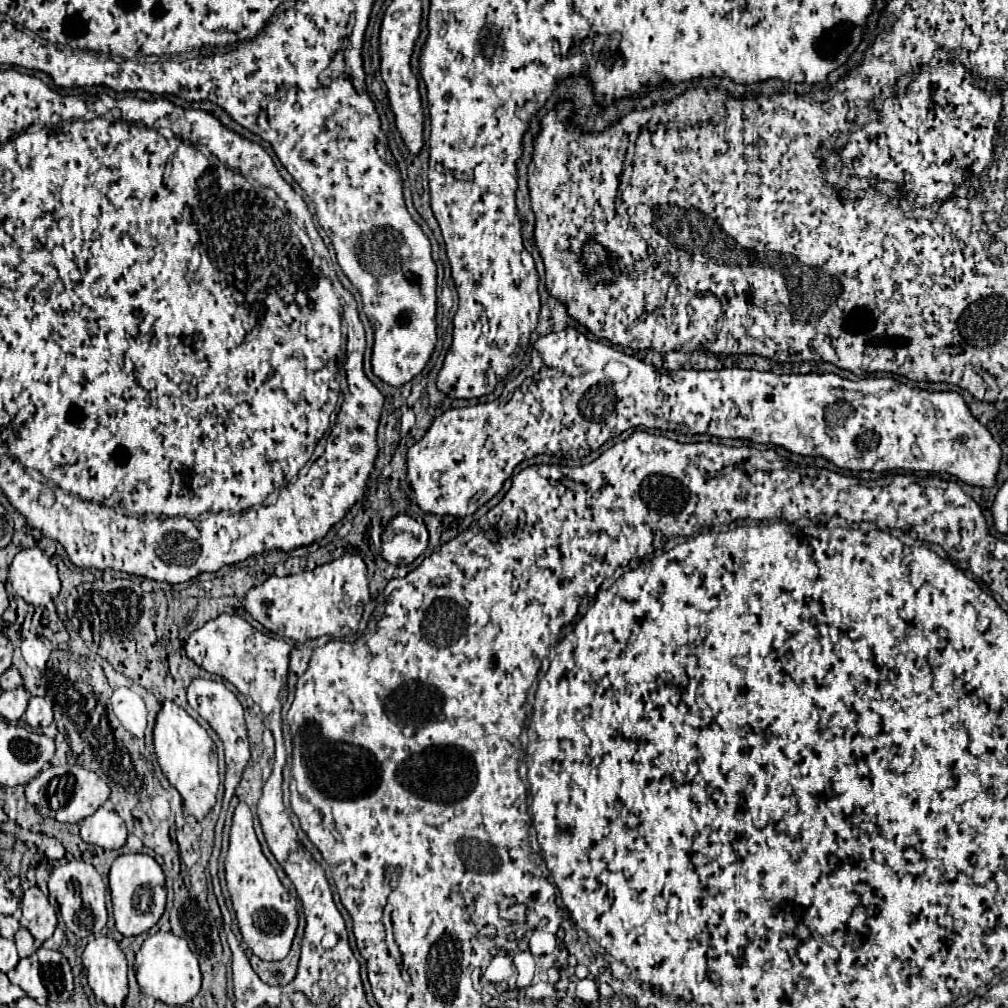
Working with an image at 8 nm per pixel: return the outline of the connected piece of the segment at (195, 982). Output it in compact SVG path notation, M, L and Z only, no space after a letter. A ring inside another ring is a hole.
M157 931L145 939L137 953L135 961L135 975L141 991L157 1001L163 1001L169 1007L183 1007L187 1005L201 989L201 967L193 951L189 949L187 941L183 937L177 937L173 933Z

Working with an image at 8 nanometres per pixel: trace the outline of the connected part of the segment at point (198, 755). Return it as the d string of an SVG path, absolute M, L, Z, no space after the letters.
M163 701L163 707L157 715L153 739L155 739L157 761L161 765L163 775L183 797L185 815L191 815L197 821L203 821L213 809L215 795L219 789L217 753L215 753L213 739L195 719L191 719L181 707L177 707L171 701Z

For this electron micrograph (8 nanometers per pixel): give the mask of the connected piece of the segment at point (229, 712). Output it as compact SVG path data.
M193 679L191 685L187 687L187 701L211 725L211 729L219 735L219 739L223 741L223 747L225 747L225 763L227 763L225 799L223 799L223 811L221 811L217 827L215 827L215 847L213 847L209 867L211 867L211 877L213 877L217 901L221 905L221 911L227 913L227 907L225 907L225 901L223 901L223 895L221 895L221 889L219 889L219 881L217 881L217 857L219 857L219 851L221 851L221 831L223 831L223 821L225 821L227 809L229 809L229 801L231 801L231 797L233 797L233 793L235 793L235 789L237 789L237 785L243 777L243 771L249 763L249 757L251 757L249 755L249 743L247 743L247 729L245 729L245 721L243 721L243 707L241 707L239 699L235 697L235 693L231 693L223 683L217 683L217 681L211 681L211 679Z

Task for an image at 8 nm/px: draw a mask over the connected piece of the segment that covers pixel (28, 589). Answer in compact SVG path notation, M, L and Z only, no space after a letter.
M37 547L19 551L9 567L9 581L17 595L41 607L53 601L61 589L55 560Z

